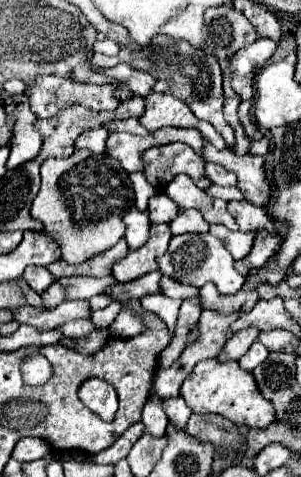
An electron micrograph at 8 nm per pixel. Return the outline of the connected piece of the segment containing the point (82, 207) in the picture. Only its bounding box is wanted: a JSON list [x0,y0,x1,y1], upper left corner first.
[30,151,134,265]

